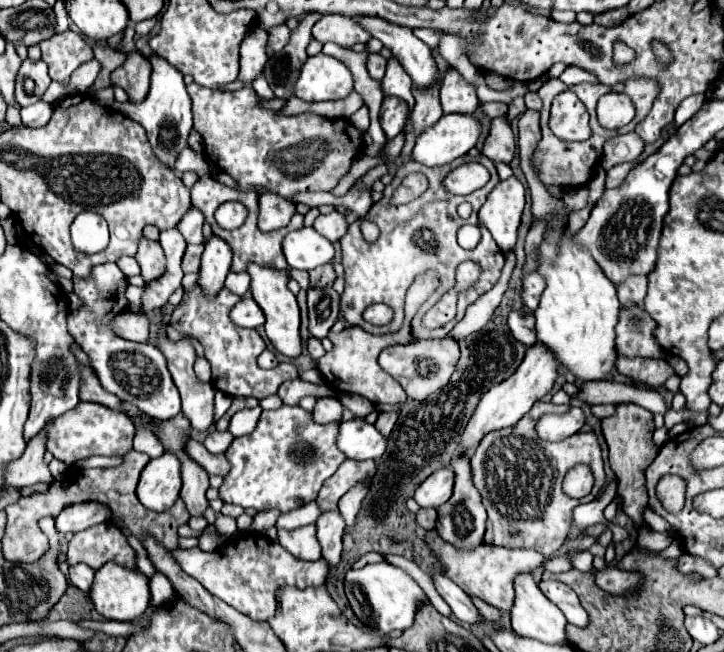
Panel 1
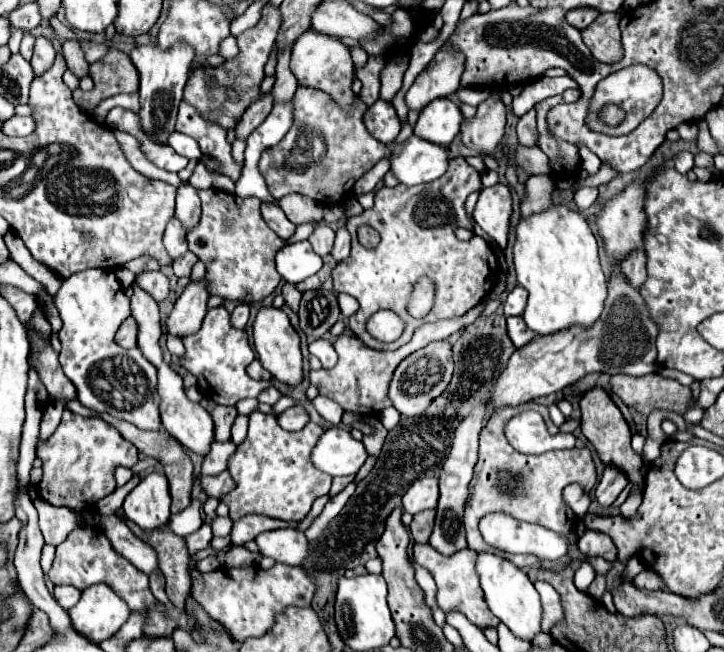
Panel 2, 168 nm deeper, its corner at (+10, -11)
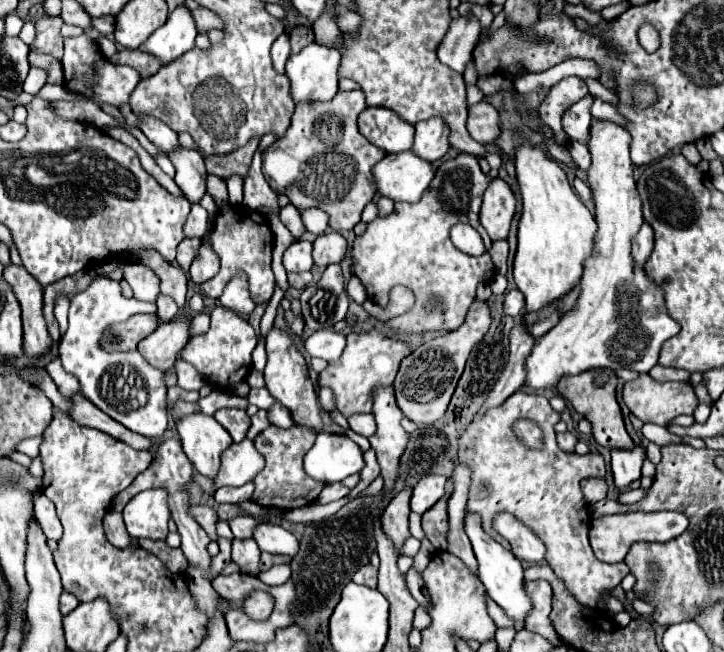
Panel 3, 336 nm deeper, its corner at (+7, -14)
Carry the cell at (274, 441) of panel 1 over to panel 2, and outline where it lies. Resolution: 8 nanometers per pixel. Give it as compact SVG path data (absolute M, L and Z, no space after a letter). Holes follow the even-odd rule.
M254 411L250 415L250 429L244 443L228 461L228 471L236 481L236 489L222 497L230 507L230 519L240 519L250 513L268 515L282 521L302 521L314 499L326 495L332 485L332 477L318 471L310 461L310 451L320 439L324 429L316 423L308 423L300 431L284 431L274 415Z

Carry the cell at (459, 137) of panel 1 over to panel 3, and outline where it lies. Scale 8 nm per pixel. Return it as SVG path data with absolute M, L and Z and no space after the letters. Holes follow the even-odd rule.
M407 150L399 154L387 154L373 168L373 176L381 196L415 202L431 184L435 168L431 162L421 160L415 152Z

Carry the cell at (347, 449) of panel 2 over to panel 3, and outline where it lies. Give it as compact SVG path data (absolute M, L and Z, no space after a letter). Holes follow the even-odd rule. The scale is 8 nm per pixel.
M319 432L313 448L305 454L305 472L319 482L341 482L365 466L361 448L345 434Z

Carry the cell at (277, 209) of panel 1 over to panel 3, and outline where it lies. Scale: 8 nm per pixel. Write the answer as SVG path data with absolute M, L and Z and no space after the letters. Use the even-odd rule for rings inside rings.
M293 204L281 208L281 212L279 212L279 220L287 226L287 230L289 230L297 240L299 240L301 234L305 232L305 226L303 226L303 222L301 222L299 210L297 210Z

